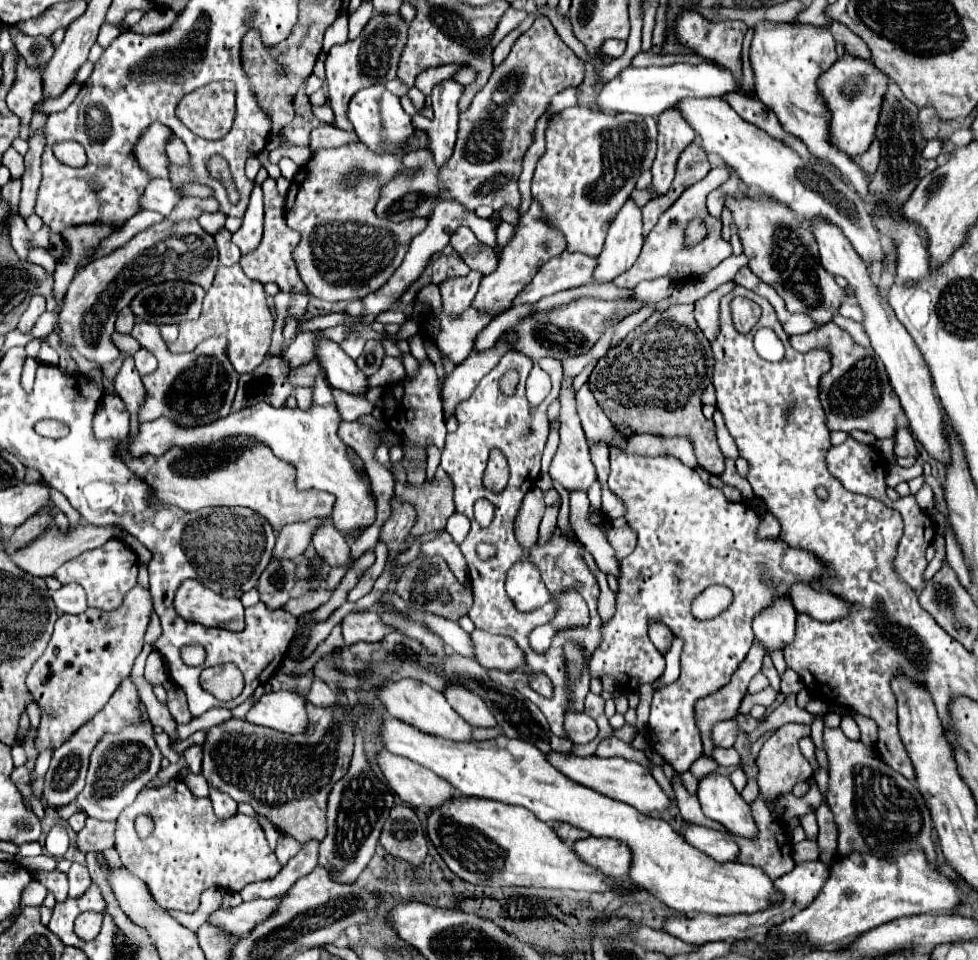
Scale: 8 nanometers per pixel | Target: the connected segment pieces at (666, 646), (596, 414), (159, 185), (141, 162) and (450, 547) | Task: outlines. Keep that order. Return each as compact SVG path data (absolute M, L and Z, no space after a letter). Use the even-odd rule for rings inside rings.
M650 622L648 632L650 632L650 640L656 646L656 650L660 654L666 654L670 650L670 644L674 638L674 634L668 630L668 626L664 626L662 622Z
M582 386L578 390L576 402L578 402L578 414L580 414L580 420L582 420L582 428L586 432L586 438L590 442L604 440L606 444L616 444L618 434L614 434L612 422L606 418L602 408L596 404L588 386Z
M150 180L144 188L144 198L140 198L140 210L154 210L168 216L178 200L180 196L176 196L168 180Z
M154 122L148 130L146 136L140 136L140 140L134 146L134 158L142 170L148 172L150 178L168 178L168 156L164 152L164 146L170 138L170 130L164 124Z
M444 532L442 536L438 536L438 538L430 540L430 542L424 542L422 550L424 550L424 556L442 556L448 562L454 576L458 578L458 582L468 586L466 562L464 562L462 552L458 550L458 546L454 544L454 540L452 540L452 536L448 532Z

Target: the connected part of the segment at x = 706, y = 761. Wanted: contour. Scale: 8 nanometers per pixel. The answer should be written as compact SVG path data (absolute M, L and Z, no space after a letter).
M702 756L702 758L698 758L692 766L690 766L690 772L700 780L700 778L704 778L704 776L708 776L708 774L712 774L712 772L716 772L718 770L718 764L712 760L712 758L706 758L706 756Z

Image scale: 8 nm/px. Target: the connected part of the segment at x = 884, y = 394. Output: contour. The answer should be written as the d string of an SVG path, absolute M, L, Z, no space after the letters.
M828 322L804 336L814 336L814 344L830 350L832 356L832 368L820 378L820 402L826 414L828 430L862 430L874 434L876 438L892 438L896 432L896 416L902 412L902 406L888 382L880 358L876 358L870 348L858 346L850 334L834 322Z

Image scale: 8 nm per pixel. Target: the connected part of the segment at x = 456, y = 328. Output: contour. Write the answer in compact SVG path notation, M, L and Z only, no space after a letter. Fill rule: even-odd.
M436 286L432 288L422 288L418 292L418 300L430 304L430 296L432 296L432 310L434 314L440 318L440 332L436 334L434 342L438 346L438 350L454 364L460 366L460 362L464 362L464 358L468 358L468 354L472 352L472 342L474 336L492 320L488 314L480 314L474 308L464 310L464 314L458 316L448 316L442 312L440 304L442 300L438 298L440 290Z

